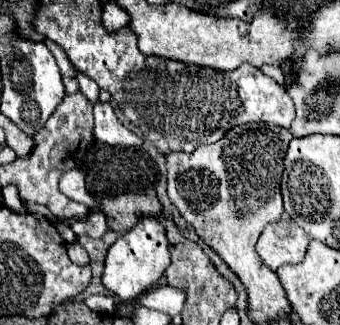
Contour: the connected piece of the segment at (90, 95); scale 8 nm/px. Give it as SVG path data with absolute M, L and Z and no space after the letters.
M78 72L78 76L76 76L76 80L78 80L78 84L80 84L80 90L82 90L82 94L94 104L96 100L98 100L98 92L100 92L100 88L98 88L98 84L94 82L94 80L90 80L86 74L82 74L82 72Z

